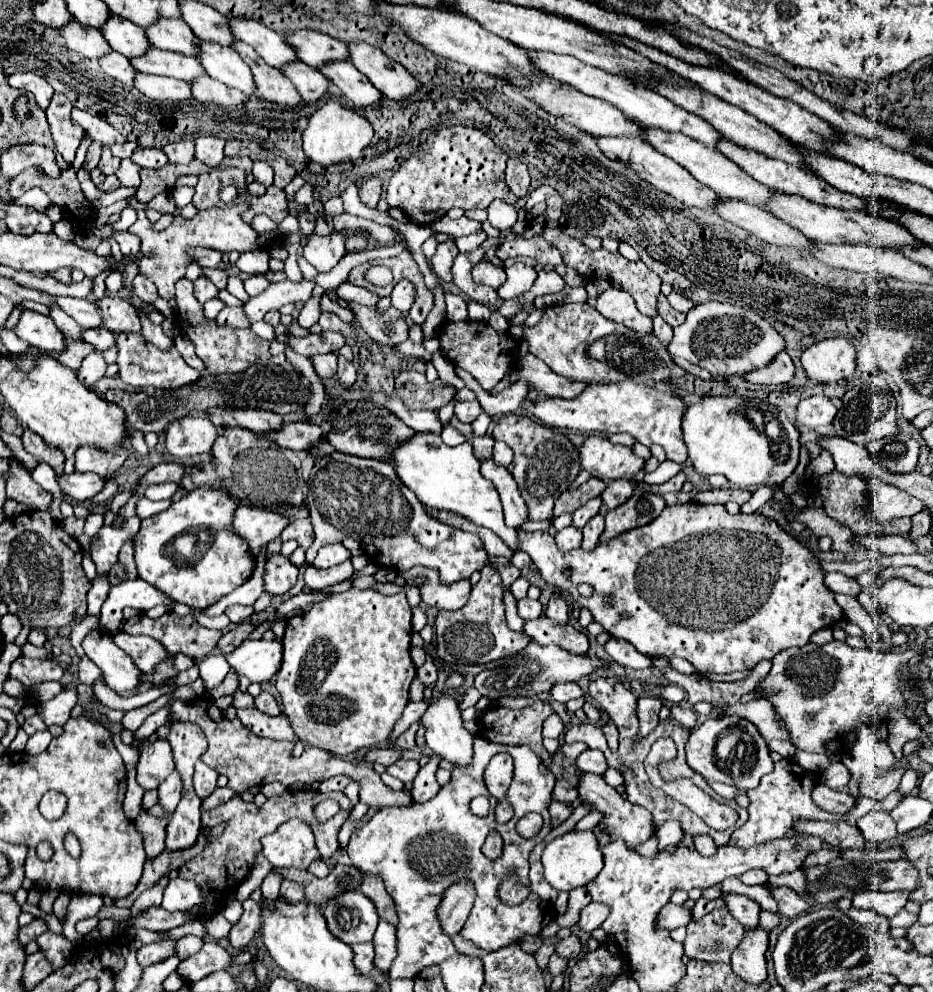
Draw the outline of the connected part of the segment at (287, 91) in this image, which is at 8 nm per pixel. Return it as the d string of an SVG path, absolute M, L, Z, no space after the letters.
M236 41L234 51L248 63L254 75L254 85L256 85L256 95L264 101L286 105L286 107L296 107L302 99L296 91L296 87L280 73L280 69L272 69L262 61L262 57L242 41Z

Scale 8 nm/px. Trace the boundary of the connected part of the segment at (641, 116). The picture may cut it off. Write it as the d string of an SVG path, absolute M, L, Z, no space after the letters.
M526 49L528 53L528 59L532 61L532 65L536 65L538 71L546 73L548 77L560 81L560 83L566 83L570 87L574 87L576 91L584 93L584 95L590 95L590 97L600 97L602 101L608 101L610 105L616 105L626 117L634 119L634 121L640 121L644 125L650 125L650 127L660 127L664 131L670 131L670 133L684 133L708 147L716 147L716 141L722 139L722 135L712 129L712 125L708 125L702 117L696 117L694 113L688 113L684 109L680 109L678 105L674 105L672 101L640 87L640 85L632 85L626 77L620 77L620 75L612 75L612 73L604 73L604 69L596 69L576 57L568 57L568 55L558 55L558 53L548 53L548 51L534 51L534 49Z

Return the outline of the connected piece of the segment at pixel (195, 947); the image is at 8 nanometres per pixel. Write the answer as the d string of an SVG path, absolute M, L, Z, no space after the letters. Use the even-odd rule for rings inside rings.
M186 935L186 937L182 937L182 939L176 943L176 955L178 955L180 959L186 959L186 957L198 953L202 945L204 945L204 941L202 941L200 937L196 937L196 935Z

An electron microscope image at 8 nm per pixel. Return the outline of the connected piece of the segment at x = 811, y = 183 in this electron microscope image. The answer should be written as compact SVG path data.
M720 141L720 153L724 153L730 161L736 161L736 165L740 165L740 169L744 169L744 173L748 173L752 179L760 181L762 185L768 185L770 189L776 189L780 193L788 193L788 195L800 195L800 197L806 197L814 203L820 203L820 205L828 205L828 207L838 207L838 209L854 209L854 211L864 211L864 207L868 205L866 199L860 199L856 195L850 195L850 193L844 193L844 191L838 191L834 189L832 185L828 185L826 181L820 181L820 177L816 177L814 173L804 173L800 169L796 169L796 165L788 165L784 161L774 161L772 157L766 157L764 153L760 151L754 151L754 149L744 149L732 141Z

